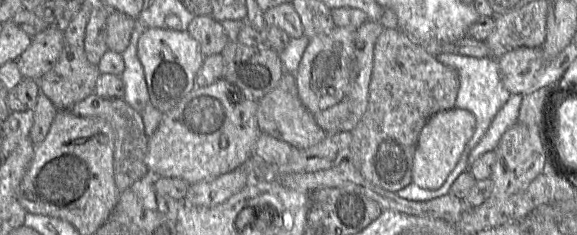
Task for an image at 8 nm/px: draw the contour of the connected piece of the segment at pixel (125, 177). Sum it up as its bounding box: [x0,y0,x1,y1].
[71,94,149,192]

